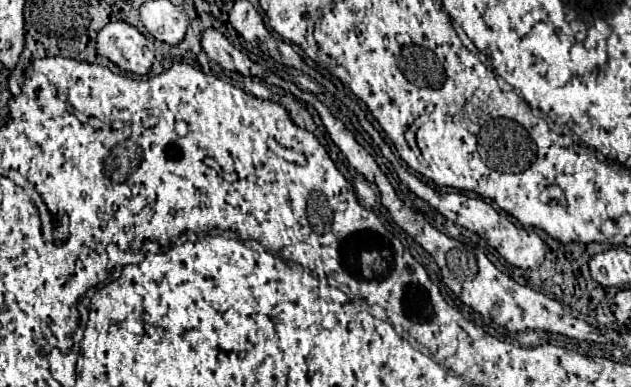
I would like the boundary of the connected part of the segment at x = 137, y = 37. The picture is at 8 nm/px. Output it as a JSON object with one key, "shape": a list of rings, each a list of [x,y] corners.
{"shape":[[[111,22],[97,36],[97,52],[121,70],[145,76],[155,60],[153,42],[127,22]]]}

